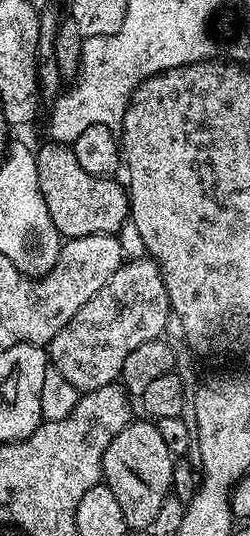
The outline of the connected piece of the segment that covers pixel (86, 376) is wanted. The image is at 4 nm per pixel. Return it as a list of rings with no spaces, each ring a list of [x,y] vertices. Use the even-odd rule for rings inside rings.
[[[150,259],[128,260],[120,265],[113,279],[57,331],[49,346],[50,364],[61,371],[80,394],[114,385],[120,380],[127,356],[141,347],[141,343],[160,340],[167,329],[167,320],[172,317],[159,264]]]

